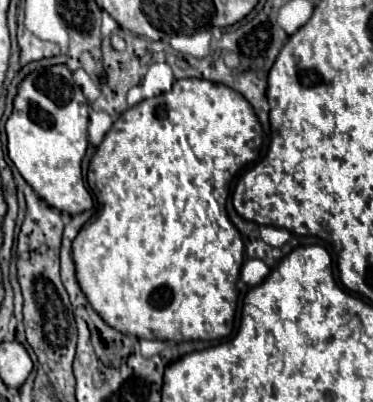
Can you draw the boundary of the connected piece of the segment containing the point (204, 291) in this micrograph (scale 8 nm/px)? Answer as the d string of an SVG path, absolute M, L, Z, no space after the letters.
M185 78L185 80L175 80L171 92L165 92L161 96L153 96L149 100L143 100L135 104L133 108L127 108L111 126L111 130L105 134L103 142L97 146L97 152L89 164L89 188L93 190L99 212L93 222L87 222L79 234L75 236L75 242L71 244L71 256L75 258L75 276L79 278L79 286L85 294L85 298L91 302L93 310L115 330L127 334L127 336L137 336L137 338L147 338L147 340L173 340L173 342L183 342L183 340L219 340L225 338L231 332L233 326L233 314L237 308L237 278L241 264L245 260L243 256L243 240L239 230L231 224L227 216L226 202L229 196L229 184L231 180L253 160L257 160L257 142L261 138L261 124L257 122L257 116L253 114L253 108L249 102L237 94L235 90L223 86L223 84L213 84L209 80L199 80L199 78Z

